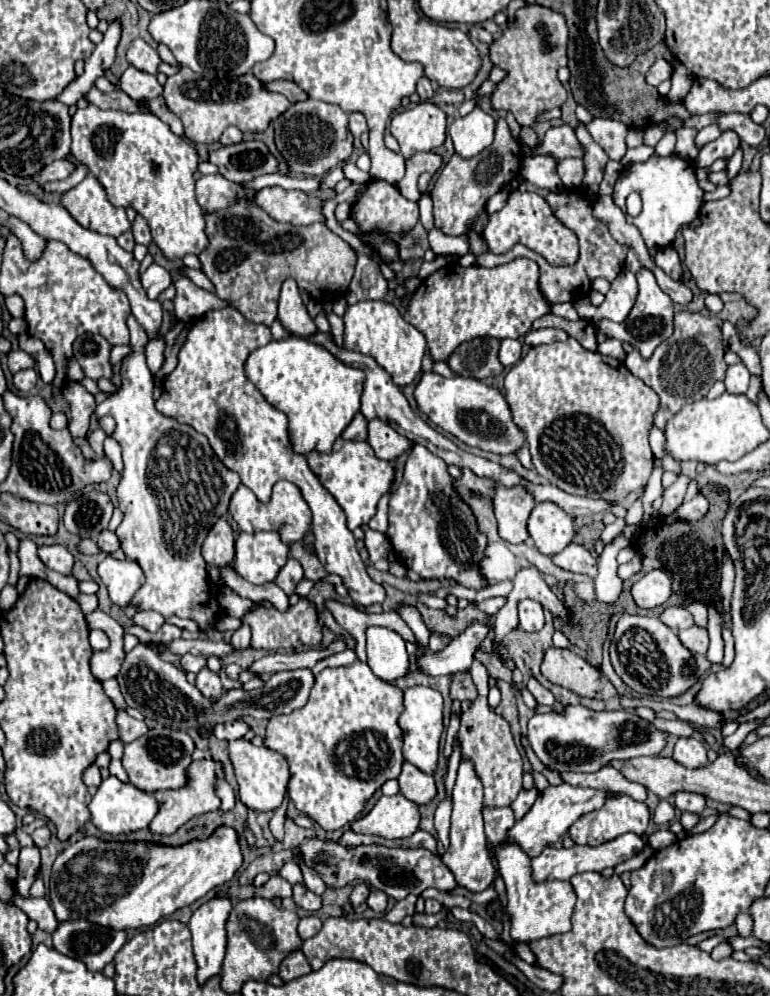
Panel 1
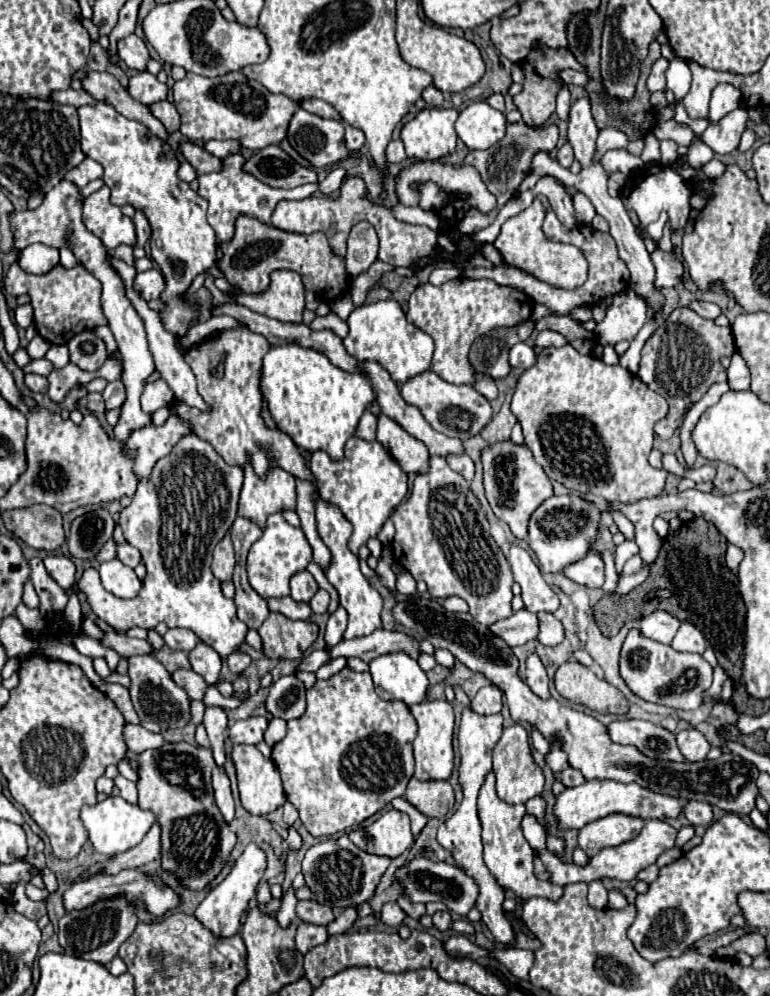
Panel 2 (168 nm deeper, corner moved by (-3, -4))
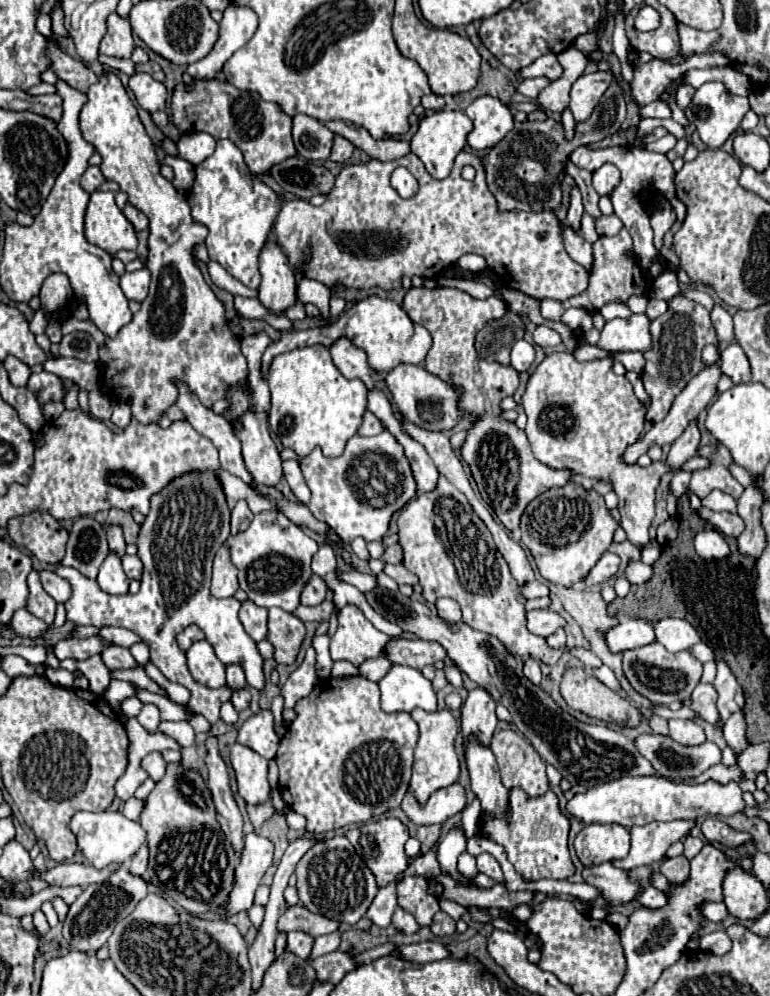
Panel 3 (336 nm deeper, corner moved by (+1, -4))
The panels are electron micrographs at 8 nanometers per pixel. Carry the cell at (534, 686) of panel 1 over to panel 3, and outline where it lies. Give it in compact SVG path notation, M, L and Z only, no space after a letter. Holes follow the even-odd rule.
M529 658L527 662L525 662L525 676L533 682L533 684L541 684L541 668L539 668L539 662L537 660L533 660L533 658Z

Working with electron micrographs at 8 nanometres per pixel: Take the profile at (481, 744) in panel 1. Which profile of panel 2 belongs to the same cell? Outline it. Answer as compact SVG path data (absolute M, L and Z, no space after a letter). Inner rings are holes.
M515 724L515 726L503 730L503 736L493 750L493 768L497 774L497 794L499 794L499 798L503 798L509 804L527 802L529 798L539 796L543 792L545 776L543 776L543 770L533 760L529 736L521 724Z

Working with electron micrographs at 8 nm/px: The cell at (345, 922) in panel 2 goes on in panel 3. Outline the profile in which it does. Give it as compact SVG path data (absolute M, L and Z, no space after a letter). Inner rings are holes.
M331 932L331 934L323 934L323 936L317 936L315 938L315 944L313 944L313 952L309 958L315 958L315 956L323 956L327 952L333 952L337 950L341 944L341 932Z

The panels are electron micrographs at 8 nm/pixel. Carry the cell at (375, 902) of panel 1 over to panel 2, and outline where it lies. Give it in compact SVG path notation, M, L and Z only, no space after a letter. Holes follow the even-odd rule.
M389 902L389 904L385 904L383 910L381 910L381 920L383 920L383 924L387 924L387 926L401 926L403 920L405 920L405 916L407 916L407 914L399 908L397 902Z

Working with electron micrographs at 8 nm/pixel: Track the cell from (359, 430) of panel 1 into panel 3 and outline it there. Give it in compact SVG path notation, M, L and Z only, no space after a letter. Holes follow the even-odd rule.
M367 410L365 416L363 416L363 424L361 424L361 428L359 428L359 434L361 434L361 436L375 436L375 434L379 434L379 432L383 432L383 430L385 430L383 424Z

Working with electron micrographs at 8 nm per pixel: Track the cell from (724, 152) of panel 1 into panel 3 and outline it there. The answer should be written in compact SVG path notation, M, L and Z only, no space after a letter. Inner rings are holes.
M703 84L701 88L697 88L695 92L695 100L685 108L685 116L687 120L695 122L697 132L701 136L701 140L709 146L709 148L721 148L725 144L725 140L739 130L739 124L743 120L743 116L751 110L749 106L749 98L745 96L731 96L723 84Z

